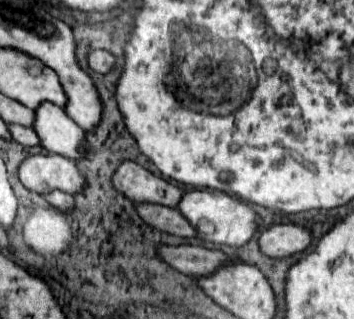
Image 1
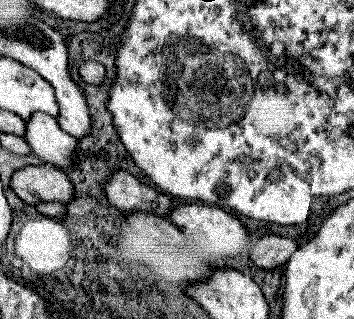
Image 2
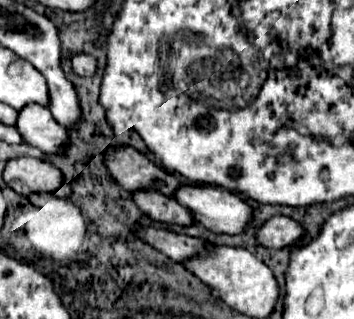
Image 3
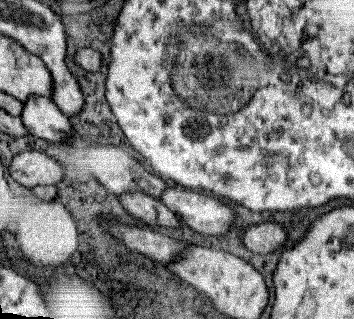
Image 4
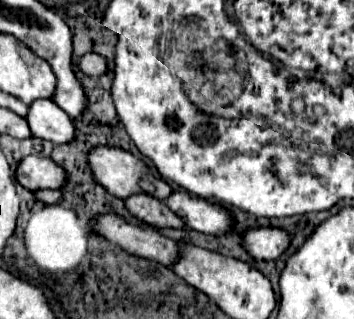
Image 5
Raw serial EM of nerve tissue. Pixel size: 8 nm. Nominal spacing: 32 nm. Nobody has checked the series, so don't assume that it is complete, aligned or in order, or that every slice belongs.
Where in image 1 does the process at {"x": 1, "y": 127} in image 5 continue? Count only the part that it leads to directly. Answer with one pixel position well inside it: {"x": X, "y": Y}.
{"x": 26, "y": 136}

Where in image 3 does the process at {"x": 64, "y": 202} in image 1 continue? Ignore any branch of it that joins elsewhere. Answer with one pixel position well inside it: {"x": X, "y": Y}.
{"x": 38, "y": 199}

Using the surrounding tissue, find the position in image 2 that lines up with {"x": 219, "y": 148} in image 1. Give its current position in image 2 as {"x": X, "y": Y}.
{"x": 215, "y": 161}

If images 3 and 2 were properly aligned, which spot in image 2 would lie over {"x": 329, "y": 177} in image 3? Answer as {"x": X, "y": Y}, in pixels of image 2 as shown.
{"x": 325, "y": 169}

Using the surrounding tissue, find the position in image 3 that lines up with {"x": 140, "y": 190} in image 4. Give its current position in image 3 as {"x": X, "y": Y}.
{"x": 148, "y": 185}

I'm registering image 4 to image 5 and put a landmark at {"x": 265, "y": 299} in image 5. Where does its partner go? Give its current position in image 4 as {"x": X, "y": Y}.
{"x": 256, "y": 294}

